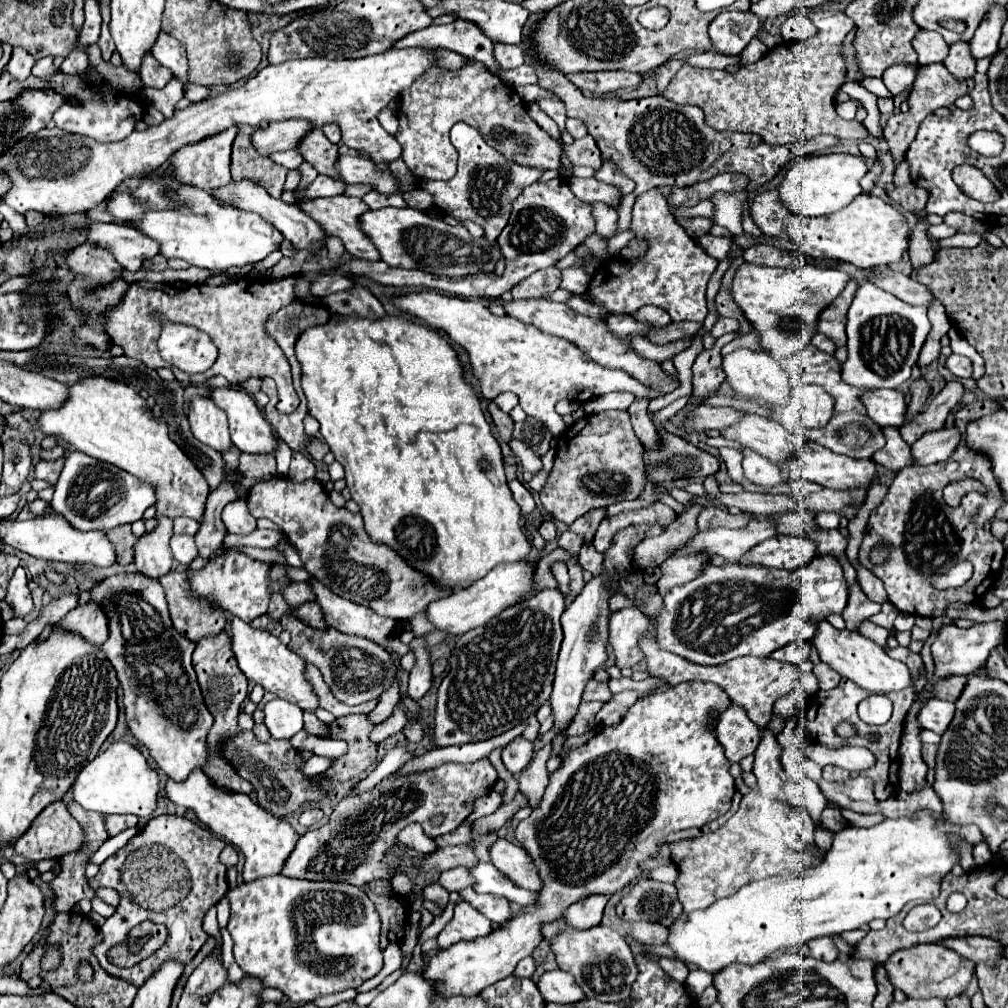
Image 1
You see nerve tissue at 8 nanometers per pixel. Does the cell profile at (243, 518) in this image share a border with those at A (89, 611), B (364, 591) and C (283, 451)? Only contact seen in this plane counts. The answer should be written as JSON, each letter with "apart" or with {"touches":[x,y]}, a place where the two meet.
{"A":"apart","B":{"touches":[249,510]},"C":"apart"}

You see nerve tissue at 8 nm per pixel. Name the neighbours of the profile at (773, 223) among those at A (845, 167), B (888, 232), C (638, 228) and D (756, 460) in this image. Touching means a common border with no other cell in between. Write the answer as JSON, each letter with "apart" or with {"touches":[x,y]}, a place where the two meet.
{"A":{"touches":[782,201]},"B":{"touches":[786,223]},"C":"apart","D":"apart"}

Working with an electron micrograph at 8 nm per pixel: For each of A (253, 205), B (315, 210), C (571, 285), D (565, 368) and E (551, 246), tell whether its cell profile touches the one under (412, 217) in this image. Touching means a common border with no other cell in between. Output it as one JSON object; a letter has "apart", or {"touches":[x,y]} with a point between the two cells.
{"A":"apart","B":{"touches":[366,235]},"C":"apart","D":"apart","E":{"touches":[433,273]}}

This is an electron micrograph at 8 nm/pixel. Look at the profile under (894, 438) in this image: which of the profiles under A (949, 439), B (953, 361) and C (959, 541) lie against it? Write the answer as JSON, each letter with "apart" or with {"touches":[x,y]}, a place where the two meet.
{"A":{"touches":[910,454]},"B":"apart","C":{"touches":[903,467]}}

